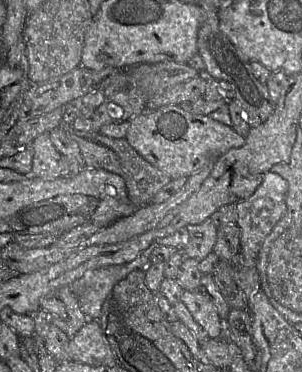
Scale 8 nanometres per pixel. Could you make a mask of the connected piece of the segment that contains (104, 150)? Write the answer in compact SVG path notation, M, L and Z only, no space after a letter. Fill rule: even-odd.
M62 123L60 127L66 131L70 139L74 140L79 145L85 167L107 170L124 179L128 197L138 208L149 204L155 194L173 180L146 161L128 144L125 138L115 139L101 135L98 132L76 131L71 128L70 125Z

